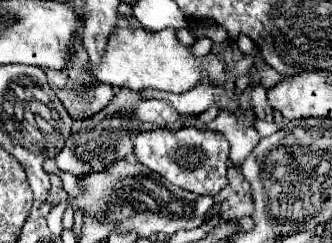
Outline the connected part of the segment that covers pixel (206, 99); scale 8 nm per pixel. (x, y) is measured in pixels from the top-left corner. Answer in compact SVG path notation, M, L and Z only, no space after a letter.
M200 82L190 92L184 94L170 94L158 90L142 90L142 92L146 94L146 98L160 98L174 102L180 114L200 114L214 104L214 92L208 82Z

